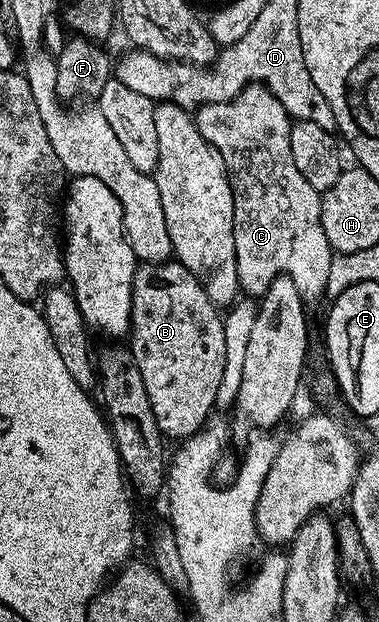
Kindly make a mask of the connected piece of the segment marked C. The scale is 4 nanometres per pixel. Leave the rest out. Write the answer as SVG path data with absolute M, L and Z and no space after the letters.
M246 85L230 101L199 105L196 120L200 135L208 139L226 164L226 174L234 196L234 238L236 239L236 271L238 284L243 294L255 299L261 298L266 288L280 276L288 276L302 293L307 302L320 298L330 282L330 268L335 259L324 235L322 226L322 198L319 193L300 175L296 162L292 159L290 112L272 95L267 85Z

